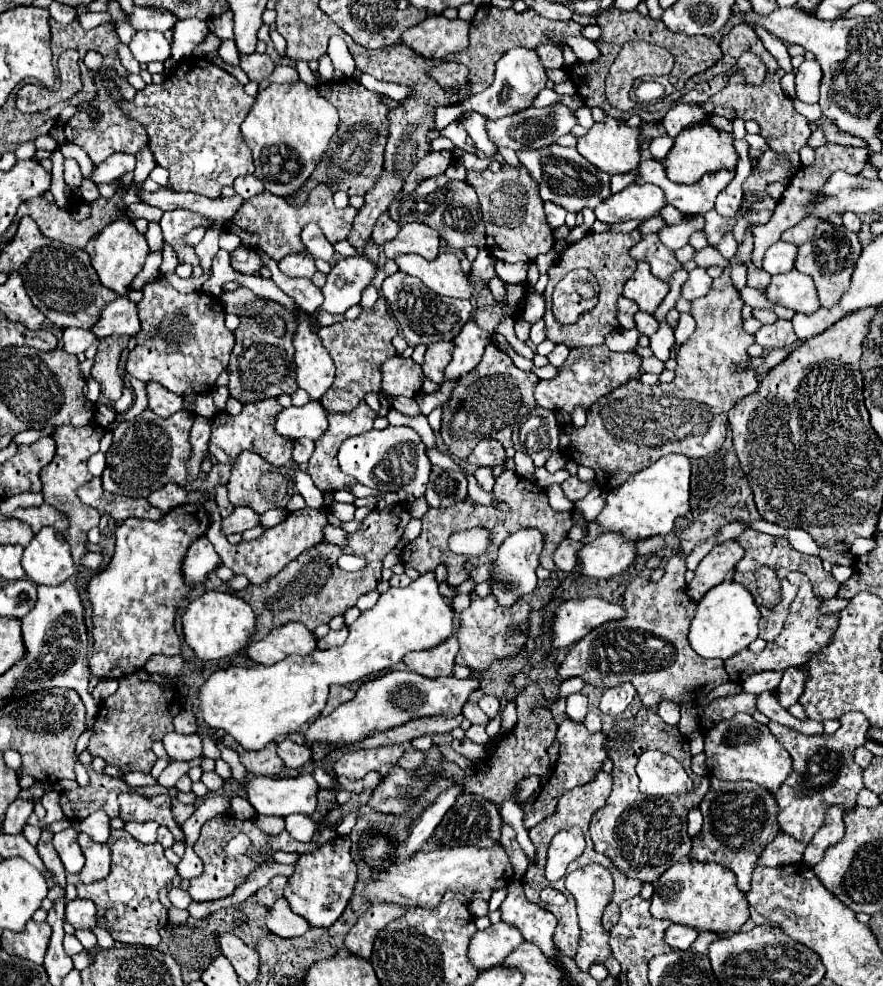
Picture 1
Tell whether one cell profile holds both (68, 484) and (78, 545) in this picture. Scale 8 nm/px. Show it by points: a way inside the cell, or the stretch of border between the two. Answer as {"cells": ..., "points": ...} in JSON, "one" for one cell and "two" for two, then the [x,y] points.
{"cells":"one","points":[[76,515]]}

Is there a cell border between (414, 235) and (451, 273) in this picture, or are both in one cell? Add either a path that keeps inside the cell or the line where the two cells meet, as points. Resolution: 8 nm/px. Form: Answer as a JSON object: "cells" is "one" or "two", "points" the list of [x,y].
{"cells":"two","points":[[395,260],[395,257],[409,253],[421,255],[421,257],[424,257],[425,259],[433,260],[436,259],[440,255],[440,253]]}

